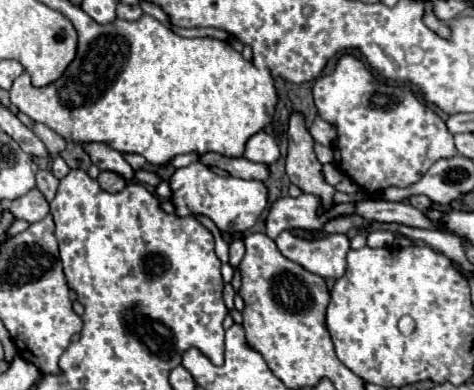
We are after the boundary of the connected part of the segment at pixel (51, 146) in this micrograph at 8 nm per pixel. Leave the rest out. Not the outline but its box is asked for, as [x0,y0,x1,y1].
[31,124,67,156]

